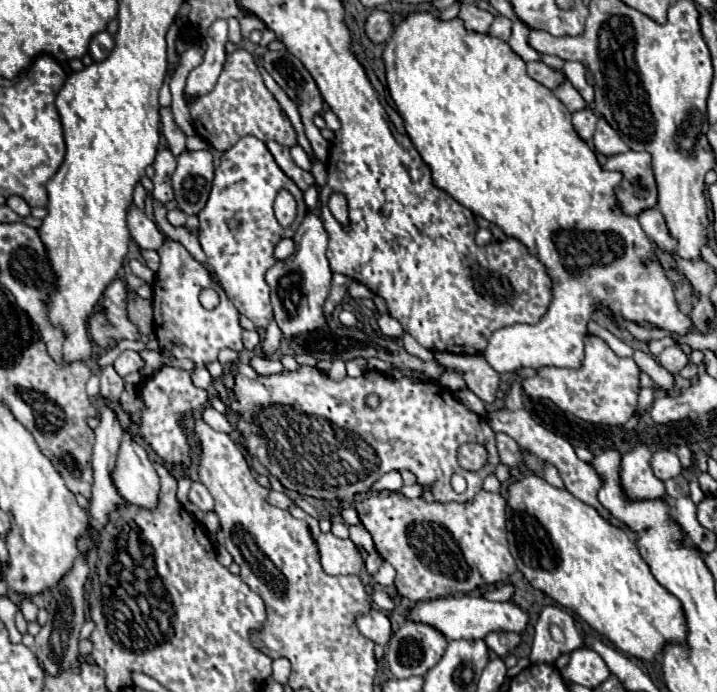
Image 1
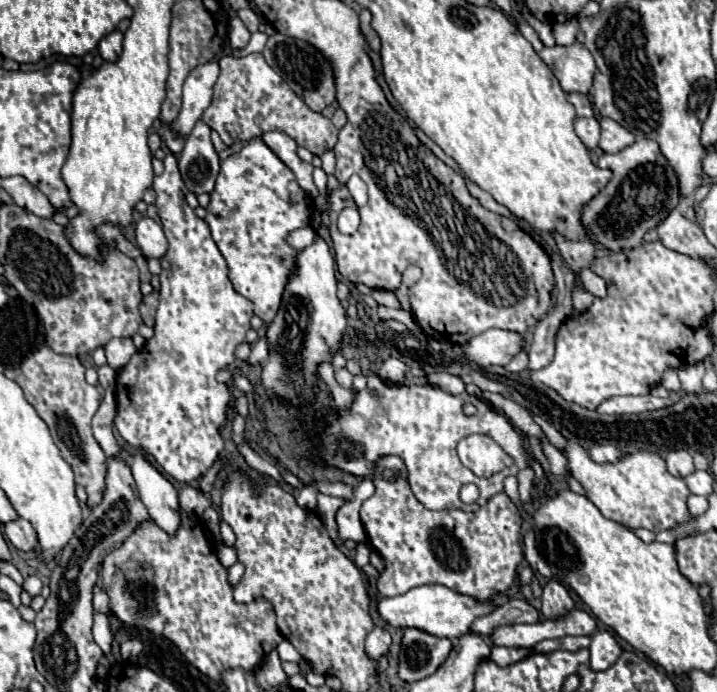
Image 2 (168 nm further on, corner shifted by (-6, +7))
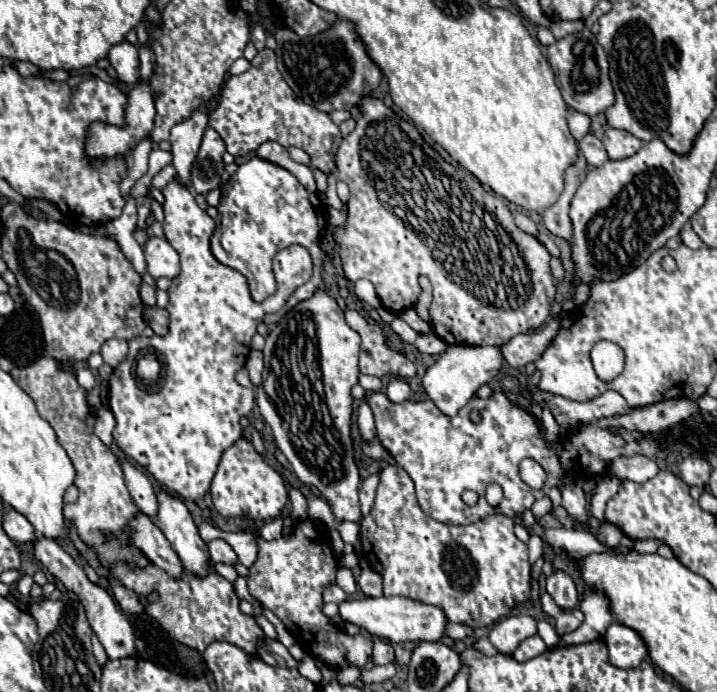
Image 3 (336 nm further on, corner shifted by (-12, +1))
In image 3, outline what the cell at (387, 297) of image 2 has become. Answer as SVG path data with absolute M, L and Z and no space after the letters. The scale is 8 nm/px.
M410 308L410 310L404 310L404 312L400 312L398 314L402 320L406 320L416 332L422 332L422 334L432 334L434 330L432 330L432 326L428 324L428 322L424 322L416 312L414 312L414 308Z

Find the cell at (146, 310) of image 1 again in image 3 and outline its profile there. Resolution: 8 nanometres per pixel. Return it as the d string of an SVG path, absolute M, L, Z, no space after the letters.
M152 306L144 310L144 322L154 330L154 334L164 336L168 332L168 312L164 308Z

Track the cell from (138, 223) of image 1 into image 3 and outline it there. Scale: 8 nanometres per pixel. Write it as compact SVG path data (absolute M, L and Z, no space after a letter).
M148 238L144 246L146 254L146 264L148 264L148 274L158 280L158 278L176 278L180 274L180 262L178 262L178 252L168 244L166 238Z

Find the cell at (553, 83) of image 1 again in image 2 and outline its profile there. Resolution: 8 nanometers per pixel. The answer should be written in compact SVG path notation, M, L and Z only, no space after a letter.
M576 42L570 48L562 46L542 48L538 56L554 72L564 92L584 92L584 94L590 92L596 66L592 54L582 44Z

